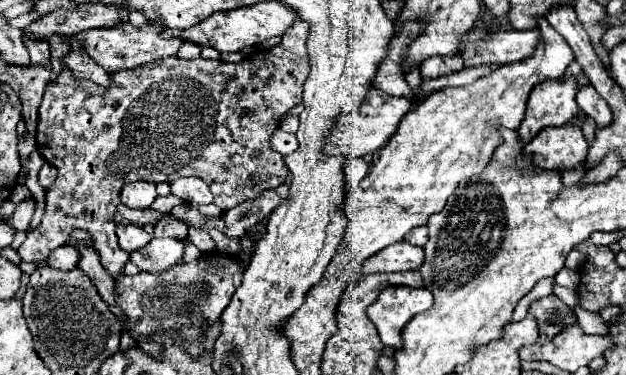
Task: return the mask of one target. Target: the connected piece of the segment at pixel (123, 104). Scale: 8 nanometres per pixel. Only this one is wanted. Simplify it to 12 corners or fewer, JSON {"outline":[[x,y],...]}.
{"outline":[[310,23],[240,63],[178,57],[46,85],[58,169],[18,249],[72,229],[116,279],[130,181],[202,177],[222,211],[286,183]]}

